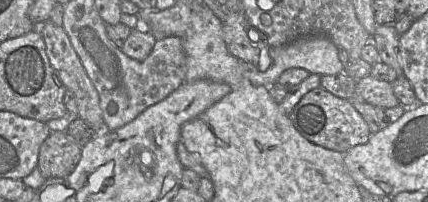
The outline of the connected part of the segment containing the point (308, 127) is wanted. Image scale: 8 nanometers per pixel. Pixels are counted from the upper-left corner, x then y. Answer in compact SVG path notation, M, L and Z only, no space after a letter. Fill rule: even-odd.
M322 86L307 92L289 117L294 127L308 141L339 152L345 152L355 145L366 143L372 134L367 122L350 100L335 96Z

